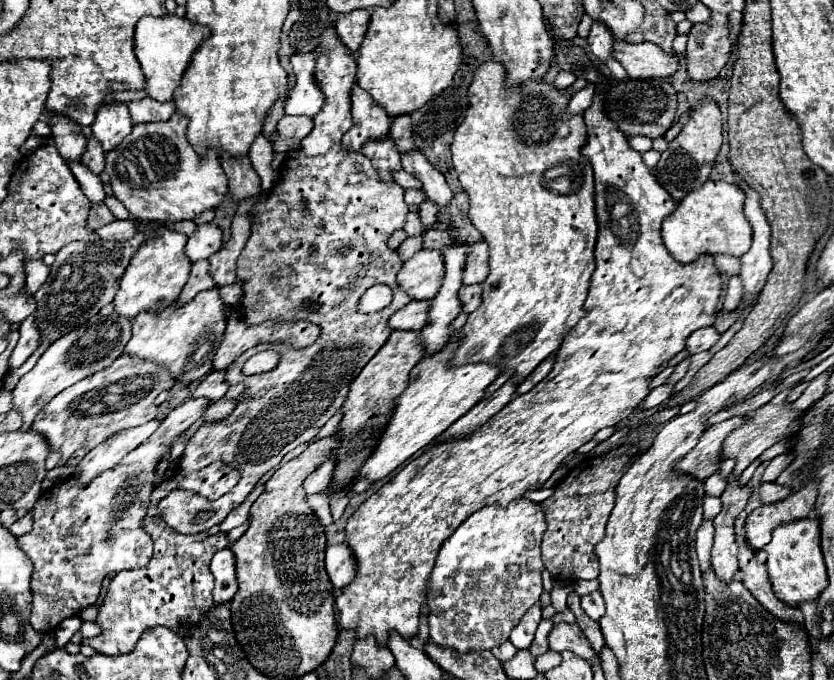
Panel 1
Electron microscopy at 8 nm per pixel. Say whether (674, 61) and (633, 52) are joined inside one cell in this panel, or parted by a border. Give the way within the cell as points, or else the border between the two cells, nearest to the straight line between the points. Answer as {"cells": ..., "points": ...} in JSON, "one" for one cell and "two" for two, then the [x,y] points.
{"cells":"one","points":[[653,59]]}

